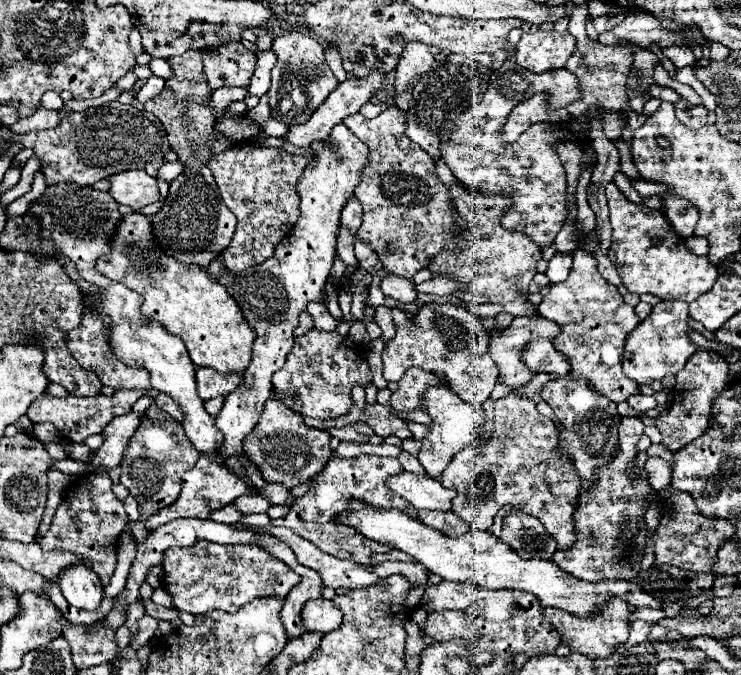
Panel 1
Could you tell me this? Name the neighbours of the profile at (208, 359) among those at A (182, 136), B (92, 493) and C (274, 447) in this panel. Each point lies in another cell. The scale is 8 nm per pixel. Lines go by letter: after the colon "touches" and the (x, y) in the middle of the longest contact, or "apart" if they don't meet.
A: touches (170, 255)
B: apart
C: apart

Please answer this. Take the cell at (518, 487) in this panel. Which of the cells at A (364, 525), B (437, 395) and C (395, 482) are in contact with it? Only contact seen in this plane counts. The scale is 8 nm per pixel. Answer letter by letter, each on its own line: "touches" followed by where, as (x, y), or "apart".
A: touches (480, 529)
B: touches (453, 457)
C: touches (449, 488)

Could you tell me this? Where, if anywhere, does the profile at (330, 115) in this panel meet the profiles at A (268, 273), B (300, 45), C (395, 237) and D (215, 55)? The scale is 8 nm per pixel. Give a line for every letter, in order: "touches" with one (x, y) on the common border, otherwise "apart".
A: touches (333, 128)
B: touches (317, 108)
C: touches (349, 115)
D: apart

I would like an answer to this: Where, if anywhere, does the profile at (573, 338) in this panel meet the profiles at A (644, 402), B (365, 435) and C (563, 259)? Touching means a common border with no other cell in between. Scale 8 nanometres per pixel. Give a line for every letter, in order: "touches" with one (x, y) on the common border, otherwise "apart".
A: touches (632, 395)
B: apart
C: touches (569, 272)

